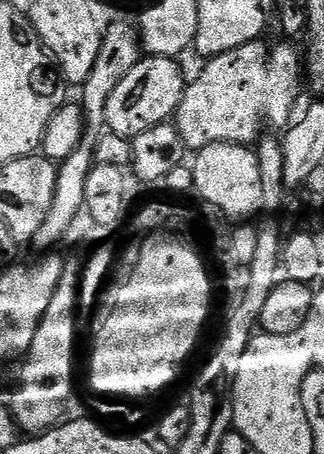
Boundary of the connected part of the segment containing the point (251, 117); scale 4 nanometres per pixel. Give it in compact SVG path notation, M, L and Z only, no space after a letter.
M259 38L234 50L226 50L224 54L211 57L205 63L208 65L193 80L191 77L174 117L176 129L185 149L199 150L218 142L248 146L259 141L265 131L264 123L283 129L293 119L292 107L295 106L296 95L300 92L300 80L302 84L301 53L299 56L288 44L280 44L268 52L264 42Z

